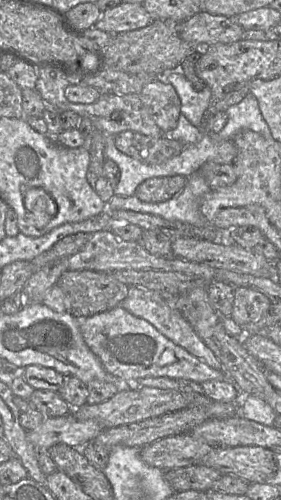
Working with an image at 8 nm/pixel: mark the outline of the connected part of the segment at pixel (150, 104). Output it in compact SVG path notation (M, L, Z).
M160 79L153 80L142 88L139 95L163 133L176 128L181 115L181 102L171 84L163 83Z

